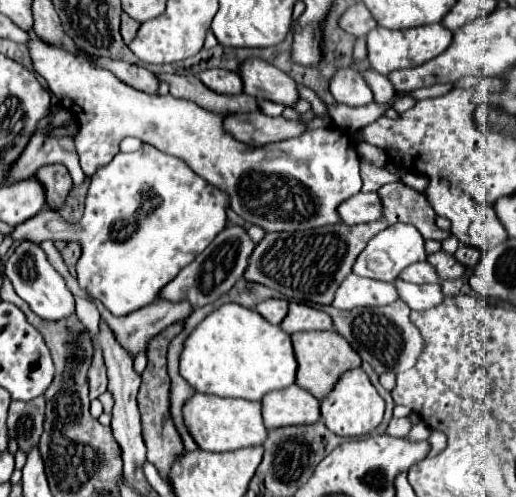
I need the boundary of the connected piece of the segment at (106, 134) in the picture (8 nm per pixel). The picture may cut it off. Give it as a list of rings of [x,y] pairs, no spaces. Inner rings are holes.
[[[34,29],[28,31],[26,47],[34,73],[44,77],[48,91],[64,109],[76,115],[80,129],[74,141],[80,167],[88,177],[92,177],[98,167],[112,161],[124,137],[138,137],[162,153],[186,161],[194,173],[228,193],[234,213],[264,231],[300,231],[340,223],[336,207],[362,187],[360,159],[356,163],[350,135],[340,127],[314,129],[288,141],[250,147],[224,133],[220,125],[222,115],[192,105],[192,101],[174,99],[172,95],[136,91],[108,69],[96,67],[92,63],[94,57],[84,51],[74,53],[60,45],[46,43],[36,37]]]

